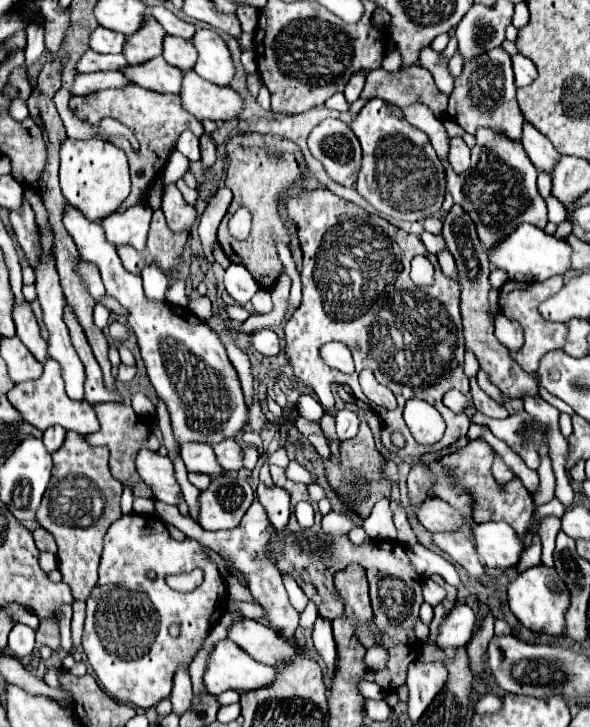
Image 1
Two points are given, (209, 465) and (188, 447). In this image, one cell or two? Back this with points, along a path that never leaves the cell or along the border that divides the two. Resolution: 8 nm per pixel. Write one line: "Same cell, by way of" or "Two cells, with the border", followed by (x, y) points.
Same cell, by way of (205, 454)

